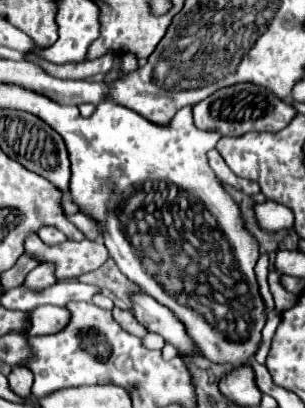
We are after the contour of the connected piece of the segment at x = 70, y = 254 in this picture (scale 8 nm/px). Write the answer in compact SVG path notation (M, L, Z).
M35 234L25 240L25 252L33 252L37 258L41 258L41 262L55 262L59 280L77 278L85 272L91 272L109 258L103 242L67 240L59 246L45 246Z

